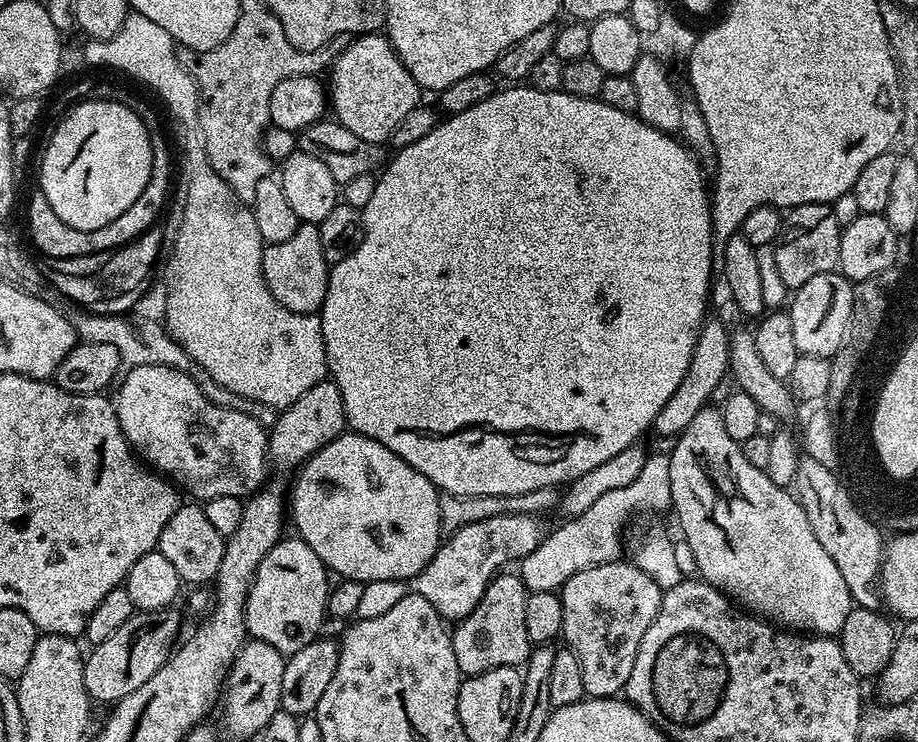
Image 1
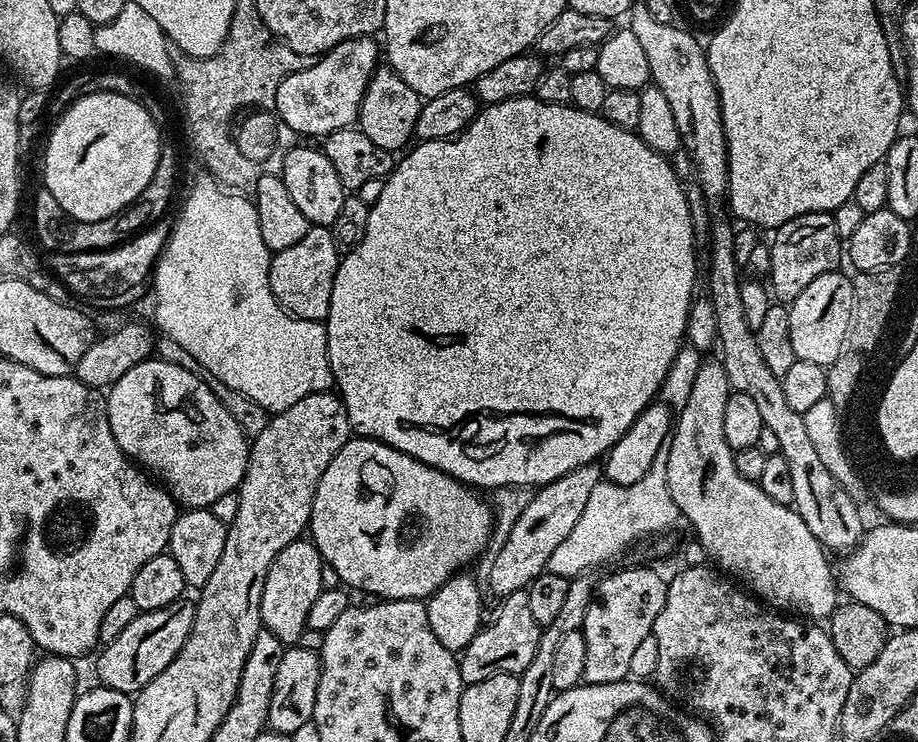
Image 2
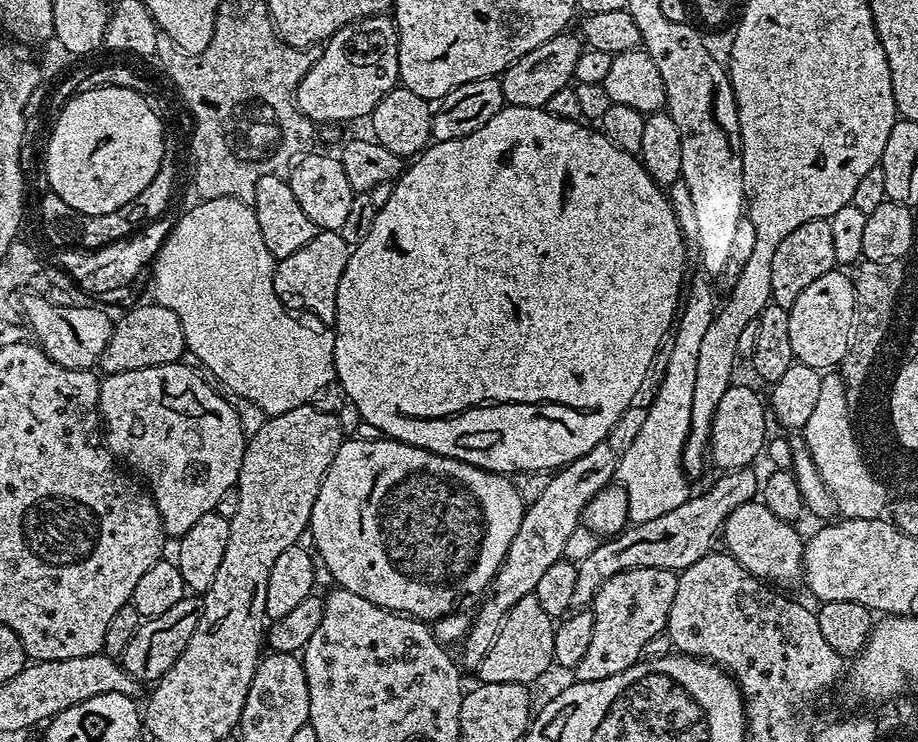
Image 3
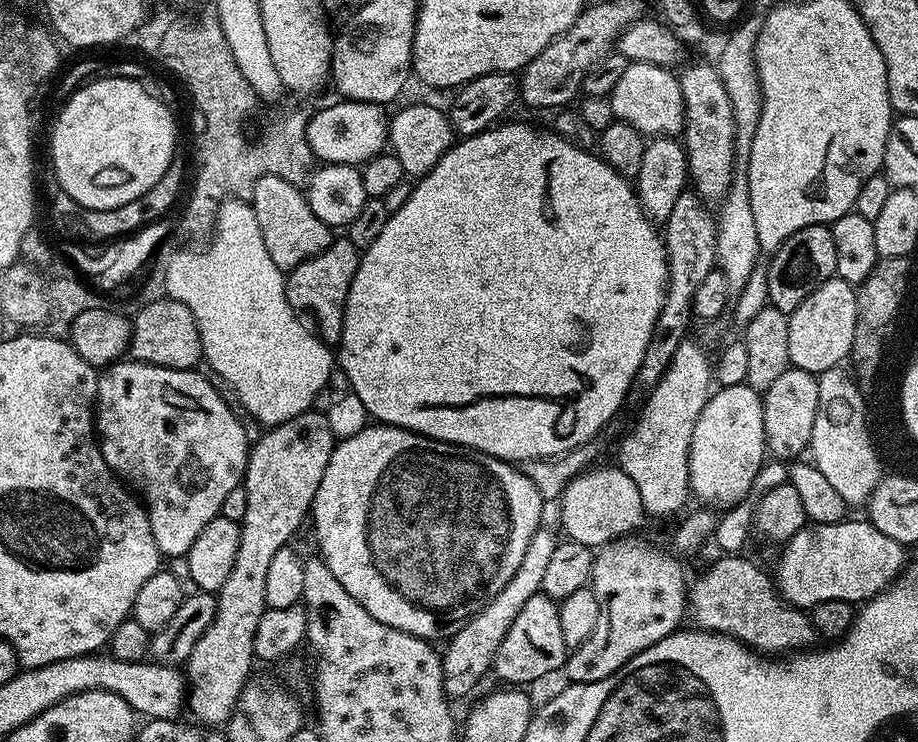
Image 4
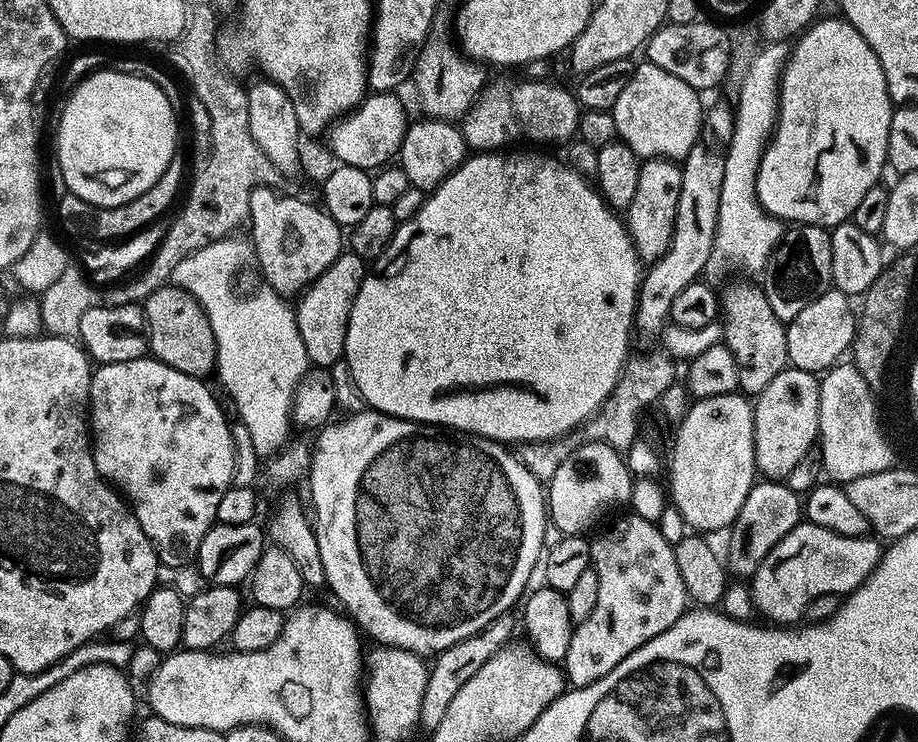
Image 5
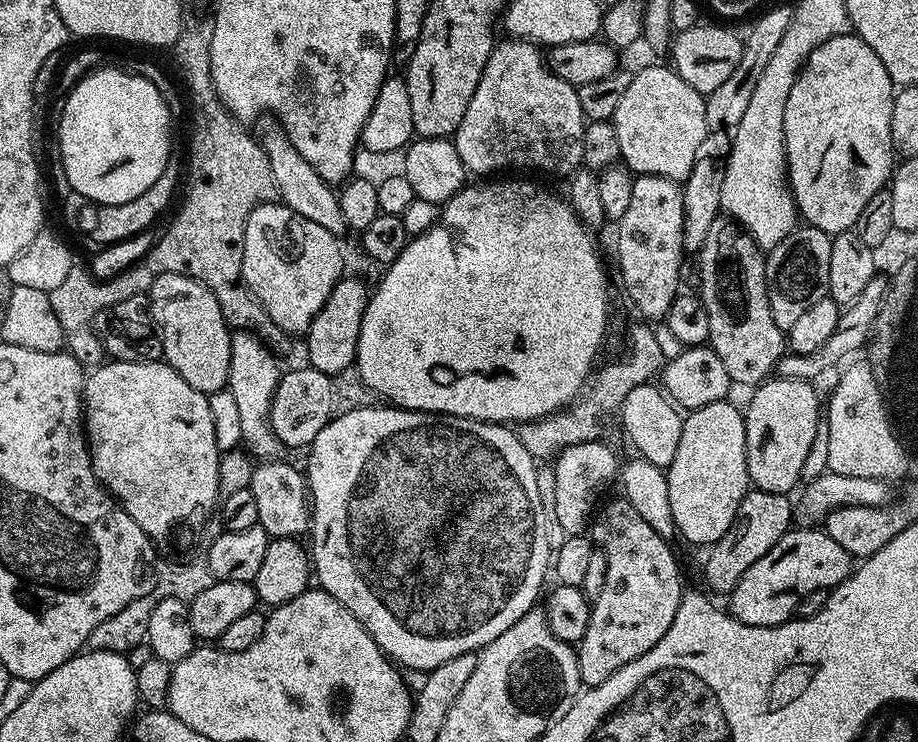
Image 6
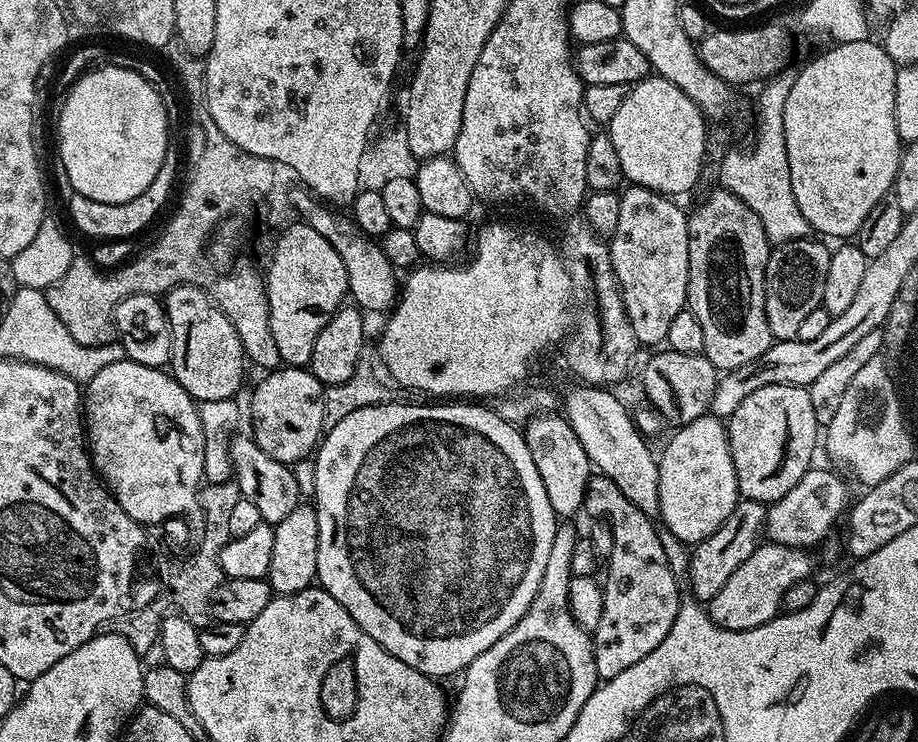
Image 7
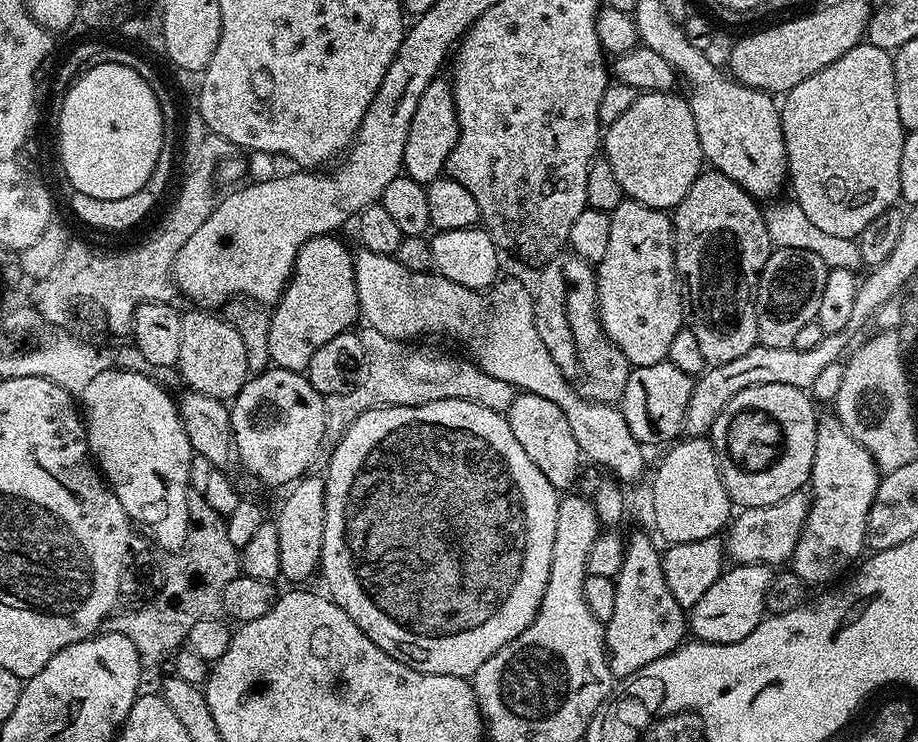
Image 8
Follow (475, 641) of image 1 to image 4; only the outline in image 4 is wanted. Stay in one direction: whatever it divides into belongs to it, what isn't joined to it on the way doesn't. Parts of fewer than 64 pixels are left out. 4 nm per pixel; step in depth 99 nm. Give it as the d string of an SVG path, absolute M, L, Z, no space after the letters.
M538 591L527 599L525 606L519 611L513 625L506 630L496 657L493 658L491 671L508 686L528 686L551 672L559 673L568 659L570 649L562 639L562 626L558 622L560 605L543 592Z

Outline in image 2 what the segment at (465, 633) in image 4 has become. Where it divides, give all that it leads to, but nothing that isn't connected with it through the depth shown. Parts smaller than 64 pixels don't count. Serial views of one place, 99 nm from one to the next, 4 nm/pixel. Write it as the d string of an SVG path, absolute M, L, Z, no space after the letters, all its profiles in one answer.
M599 463L576 467L570 474L563 475L539 487L532 502L520 514L509 536L501 541L500 548L492 560L488 572L488 584L500 596L509 596L527 589L532 580L547 569L547 562L556 547L574 530L590 492L601 482L604 473Z

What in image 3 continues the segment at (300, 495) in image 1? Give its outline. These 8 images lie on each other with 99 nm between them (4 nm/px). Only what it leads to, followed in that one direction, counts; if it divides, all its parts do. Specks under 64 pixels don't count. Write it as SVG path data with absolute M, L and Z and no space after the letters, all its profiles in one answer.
M375 438L376 440L348 440L345 439L341 443L340 448L334 454L334 462L326 470L324 475L324 481L322 486L318 490L318 498L314 502L312 507L312 523L310 525L310 537L316 543L315 551L318 553L320 551L319 559L322 561L324 559L324 564L328 567L328 572L330 575L336 579L335 583L341 588L350 590L350 594L358 594L358 598L366 598L366 602L374 602L374 606L382 606L386 610L391 612L402 612L406 616L412 616L416 620L422 620L425 622L435 622L440 620L443 616L450 615L452 613L459 613L461 609L468 610L473 607L489 591L492 580L498 574L499 567L503 564L503 559L506 558L507 550L510 549L510 542L513 541L515 534L518 533L518 528L522 524L524 512L526 509L526 503L522 498L519 497L518 490L515 489L511 482L511 479L507 475L498 472L487 472L481 468L475 468L472 464L467 464L462 462L458 458L446 458L445 456L439 456L434 454L430 450L422 450L421 448L415 448L409 444L403 444L397 440L389 440L387 438Z

